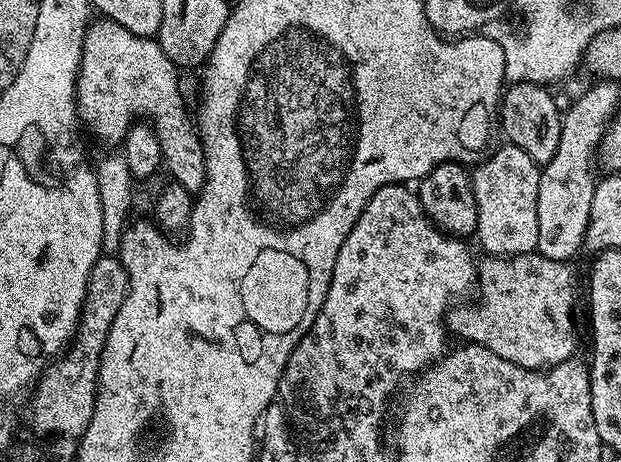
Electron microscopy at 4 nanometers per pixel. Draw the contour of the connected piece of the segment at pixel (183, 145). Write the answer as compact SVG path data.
M96 19L84 32L80 70L76 80L76 111L83 128L100 141L123 142L132 125L141 119L151 124L164 152L163 168L168 177L194 195L206 179L204 142L188 119L180 94L178 67L162 51L159 40L139 37L118 23Z

